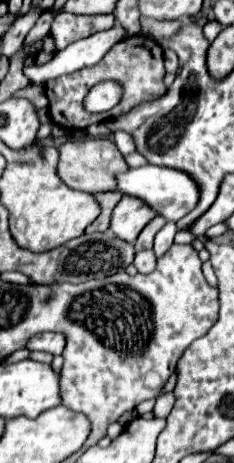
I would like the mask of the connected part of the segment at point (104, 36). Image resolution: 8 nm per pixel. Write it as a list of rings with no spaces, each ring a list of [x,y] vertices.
[[[118,26],[96,32],[88,38],[82,38],[82,40],[70,44],[68,48],[56,52],[56,56],[44,66],[34,66],[34,64],[26,66],[24,74],[32,84],[44,85],[44,80],[52,80],[62,74],[72,74],[74,70],[100,62],[104,52],[108,52],[108,48],[112,48],[124,36],[126,36],[126,32]]]

